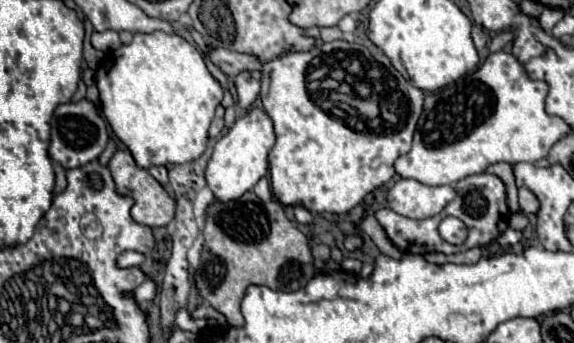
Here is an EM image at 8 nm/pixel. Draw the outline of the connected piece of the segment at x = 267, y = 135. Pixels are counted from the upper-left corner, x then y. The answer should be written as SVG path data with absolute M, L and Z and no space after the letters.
M251 109L245 117L237 119L235 125L223 135L215 147L213 155L205 169L207 187L213 191L215 199L221 199L221 203L229 203L229 199L239 199L247 191L251 191L261 177L269 171L267 155L271 147L275 145L275 133L271 119L263 109Z

